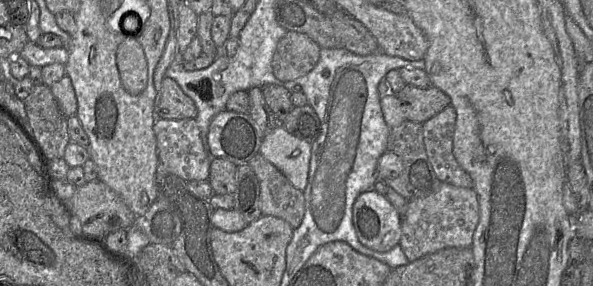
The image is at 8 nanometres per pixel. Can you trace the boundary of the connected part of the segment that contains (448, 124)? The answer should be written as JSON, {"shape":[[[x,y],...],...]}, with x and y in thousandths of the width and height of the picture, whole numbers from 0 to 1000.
{"shape":[[[757,367],[712,430],[722,559],[735,615],[750,640],[796,657],[794,615],[772,573],[764,538],[769,388]]]}

